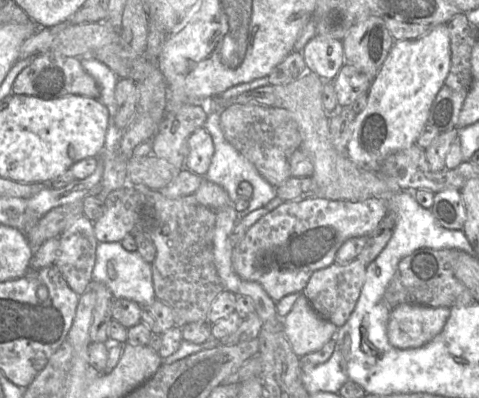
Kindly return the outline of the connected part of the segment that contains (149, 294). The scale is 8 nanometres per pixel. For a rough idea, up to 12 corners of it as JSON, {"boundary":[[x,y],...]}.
{"boundary":[[98,242],[92,280],[140,306],[156,299],[151,264]]}

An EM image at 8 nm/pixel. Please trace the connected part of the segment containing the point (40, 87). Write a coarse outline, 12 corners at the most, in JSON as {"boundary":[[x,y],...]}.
{"boundary":[[37,54],[12,92],[52,99],[100,89],[78,57]]}

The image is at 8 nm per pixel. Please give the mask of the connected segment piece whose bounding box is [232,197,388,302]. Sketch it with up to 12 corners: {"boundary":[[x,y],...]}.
{"boundary":[[382,197],[284,201],[234,245],[277,302],[369,236]]}

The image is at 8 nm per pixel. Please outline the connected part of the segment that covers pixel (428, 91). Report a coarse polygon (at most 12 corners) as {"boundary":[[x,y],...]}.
{"boundary":[[444,23],[395,41],[347,156],[379,173],[416,144],[450,67]]}

